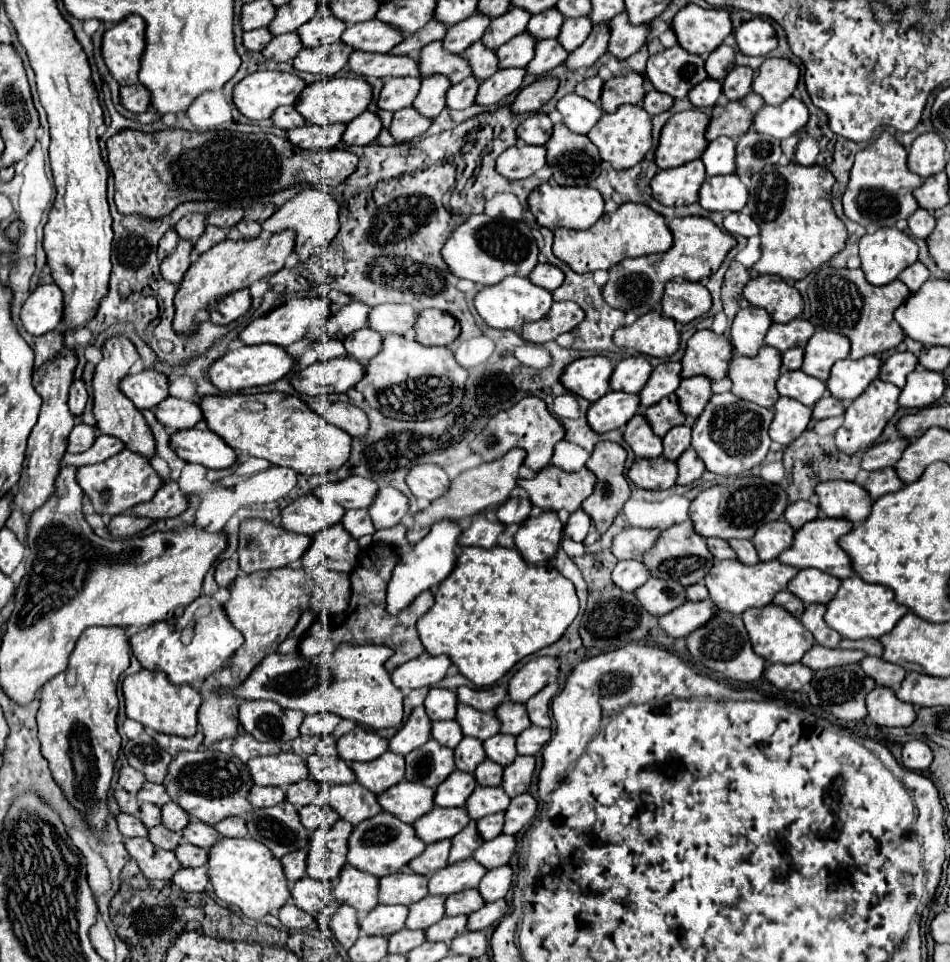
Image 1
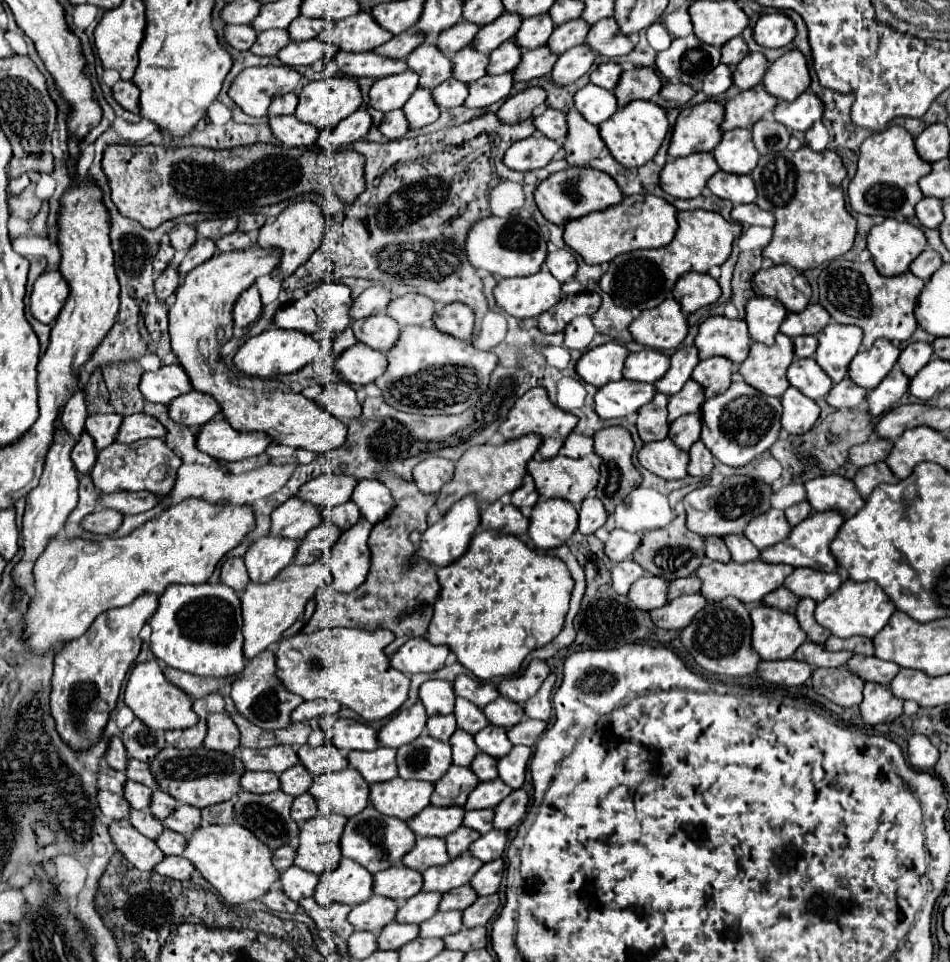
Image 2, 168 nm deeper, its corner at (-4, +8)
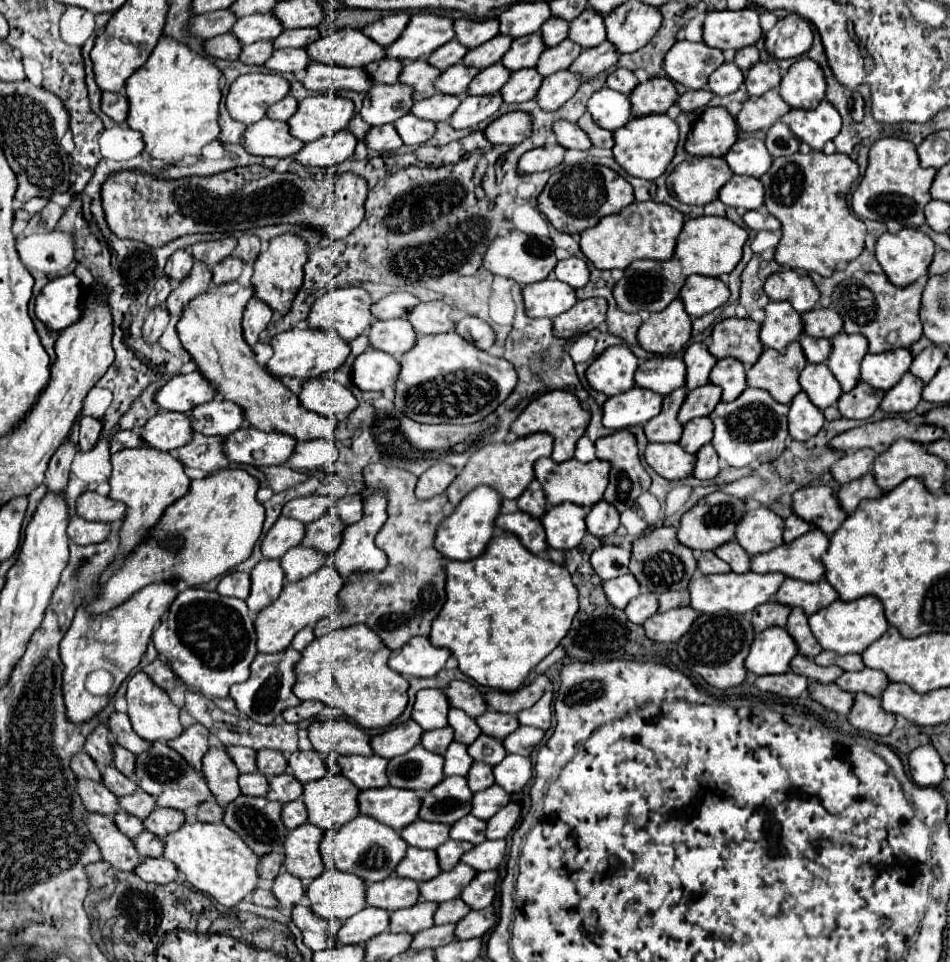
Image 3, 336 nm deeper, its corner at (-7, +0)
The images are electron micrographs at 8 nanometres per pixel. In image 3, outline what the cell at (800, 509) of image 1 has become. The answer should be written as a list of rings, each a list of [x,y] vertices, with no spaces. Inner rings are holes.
[[[796,515],[786,517],[786,529],[784,529],[784,541],[786,541],[786,543],[788,543],[788,541],[794,541],[796,537],[804,535],[806,531],[810,531],[810,525],[808,525],[804,519],[800,519],[800,517],[796,517]]]

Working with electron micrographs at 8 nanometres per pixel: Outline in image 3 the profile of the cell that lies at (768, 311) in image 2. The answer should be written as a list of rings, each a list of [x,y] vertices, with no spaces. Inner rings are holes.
[[[770,301],[764,313],[766,313],[766,319],[760,325],[760,341],[764,347],[784,353],[786,345],[796,341],[802,333],[800,313],[788,301],[782,301],[782,303]]]

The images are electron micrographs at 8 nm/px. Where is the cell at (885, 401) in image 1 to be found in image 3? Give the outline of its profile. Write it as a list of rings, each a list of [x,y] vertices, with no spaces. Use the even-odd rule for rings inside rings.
[[[906,373],[892,389],[886,391],[880,409],[884,413],[906,413],[912,411],[918,401],[920,401],[920,393],[922,393],[924,383],[918,381],[918,377],[914,377],[912,373]]]

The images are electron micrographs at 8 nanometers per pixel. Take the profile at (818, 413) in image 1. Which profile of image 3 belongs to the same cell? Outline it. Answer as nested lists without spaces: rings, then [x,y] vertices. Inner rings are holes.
[[[860,381],[852,391],[842,393],[836,405],[842,417],[846,419],[868,419],[878,409],[882,397],[884,397],[884,391],[870,389],[870,385]]]

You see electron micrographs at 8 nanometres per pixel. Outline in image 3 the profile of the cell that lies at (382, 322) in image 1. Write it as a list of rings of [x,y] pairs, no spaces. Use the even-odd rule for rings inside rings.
[[[430,301],[430,303],[418,303],[408,313],[408,321],[412,329],[418,335],[428,333],[448,333],[454,327],[454,321],[450,319],[450,305],[444,301]]]

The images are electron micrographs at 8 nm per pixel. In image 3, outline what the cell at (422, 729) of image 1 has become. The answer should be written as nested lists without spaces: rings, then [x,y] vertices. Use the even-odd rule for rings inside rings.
[[[408,719],[406,723],[400,723],[392,729],[386,729],[384,733],[372,737],[370,745],[376,755],[392,759],[392,757],[404,755],[414,745],[418,745],[422,739],[422,733],[424,731],[420,729],[420,725],[414,719]]]

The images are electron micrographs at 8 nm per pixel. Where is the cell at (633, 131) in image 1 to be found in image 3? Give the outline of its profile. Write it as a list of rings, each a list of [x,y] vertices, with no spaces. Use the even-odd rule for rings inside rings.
[[[650,113],[644,117],[632,117],[624,127],[614,133],[614,159],[632,177],[656,179],[660,177],[674,157],[678,145],[678,125],[668,115]]]

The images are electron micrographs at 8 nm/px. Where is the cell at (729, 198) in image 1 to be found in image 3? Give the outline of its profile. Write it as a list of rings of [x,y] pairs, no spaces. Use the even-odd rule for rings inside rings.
[[[732,177],[720,189],[720,201],[734,209],[758,209],[764,203],[762,183],[754,177]]]

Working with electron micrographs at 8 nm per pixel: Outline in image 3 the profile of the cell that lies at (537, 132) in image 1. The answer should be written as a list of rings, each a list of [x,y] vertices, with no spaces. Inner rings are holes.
[[[556,121],[552,125],[552,131],[556,135],[556,141],[566,149],[590,149],[590,139],[576,123]]]

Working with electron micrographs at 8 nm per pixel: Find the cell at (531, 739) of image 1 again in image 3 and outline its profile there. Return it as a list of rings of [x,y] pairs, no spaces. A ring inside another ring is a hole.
[[[520,725],[518,731],[510,733],[502,743],[508,753],[518,753],[518,755],[532,755],[534,747],[544,739],[544,731],[536,727],[524,727]]]

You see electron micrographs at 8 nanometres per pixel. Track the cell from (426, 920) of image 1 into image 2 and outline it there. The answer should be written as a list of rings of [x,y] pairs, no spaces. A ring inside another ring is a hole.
[[[421,891],[415,897],[407,899],[399,907],[399,913],[397,913],[395,921],[397,923],[415,923],[415,925],[419,925],[419,923],[427,921],[429,917],[433,917],[437,913],[439,901],[441,901],[441,895],[439,893]]]

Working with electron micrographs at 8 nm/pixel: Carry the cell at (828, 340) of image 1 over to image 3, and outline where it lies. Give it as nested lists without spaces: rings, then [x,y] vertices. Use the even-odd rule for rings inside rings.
[[[838,333],[832,339],[832,351],[826,359],[828,369],[838,379],[844,391],[850,391],[860,379],[860,361],[868,353],[866,337]]]

